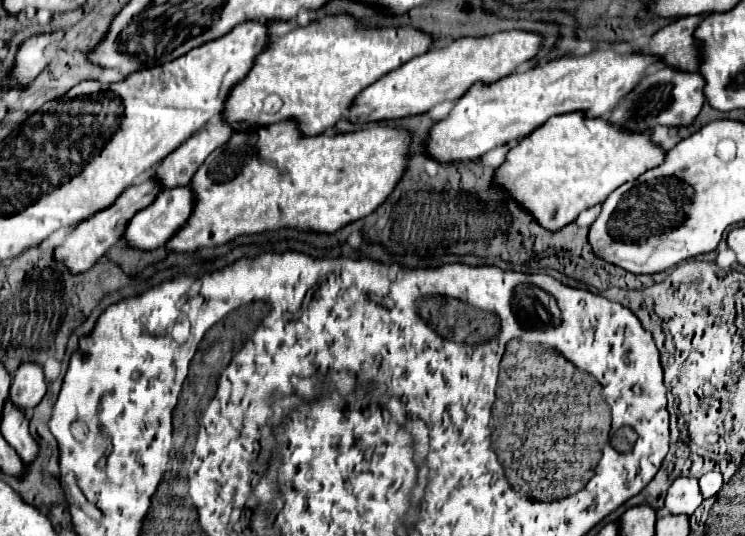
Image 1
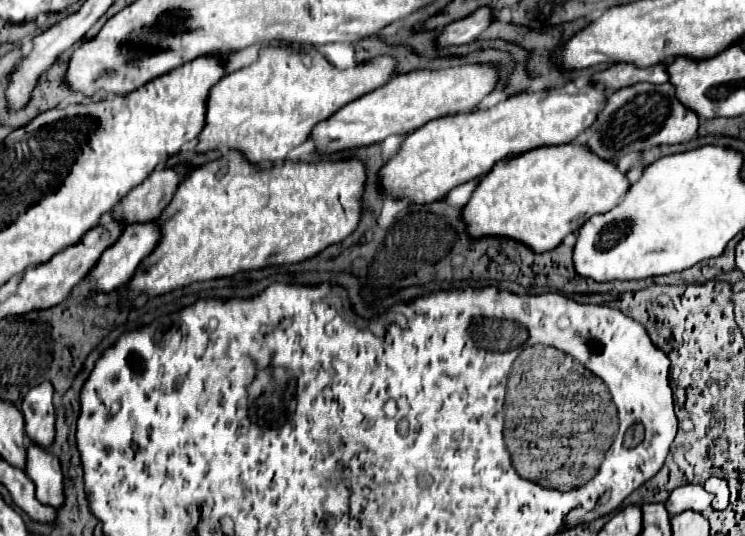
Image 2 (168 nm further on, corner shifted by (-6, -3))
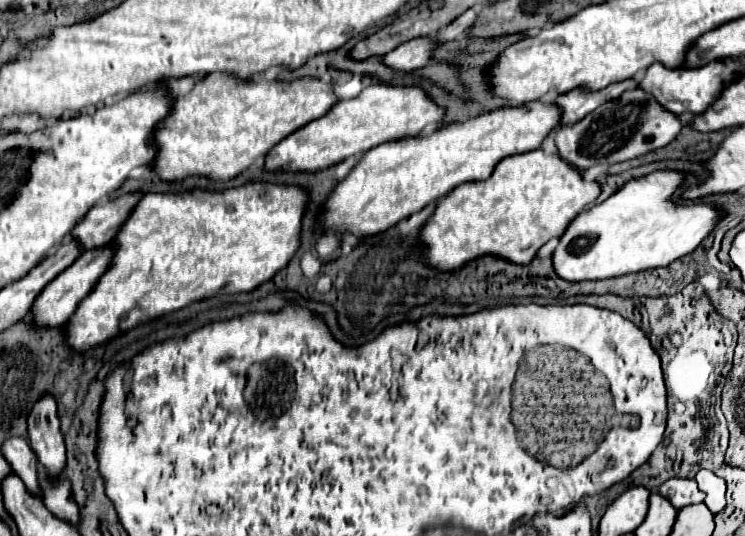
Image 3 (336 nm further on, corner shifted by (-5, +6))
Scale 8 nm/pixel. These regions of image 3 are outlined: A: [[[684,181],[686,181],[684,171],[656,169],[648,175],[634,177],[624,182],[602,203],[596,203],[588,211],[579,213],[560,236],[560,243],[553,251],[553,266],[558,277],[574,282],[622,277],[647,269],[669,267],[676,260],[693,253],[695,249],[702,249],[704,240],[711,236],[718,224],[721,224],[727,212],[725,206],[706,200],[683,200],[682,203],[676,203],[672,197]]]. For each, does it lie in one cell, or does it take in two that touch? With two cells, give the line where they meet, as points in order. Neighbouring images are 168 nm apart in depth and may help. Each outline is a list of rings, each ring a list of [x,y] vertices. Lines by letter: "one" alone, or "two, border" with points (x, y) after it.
A: one

